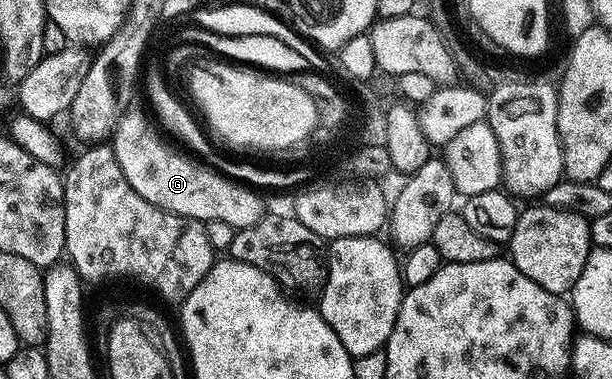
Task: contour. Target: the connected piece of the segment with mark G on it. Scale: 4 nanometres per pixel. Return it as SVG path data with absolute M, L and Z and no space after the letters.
M136 106L129 110L121 109L110 135L118 168L122 168L122 176L126 176L130 188L134 188L142 200L183 218L193 218L202 223L221 221L232 225L235 231L250 228L250 224L262 217L266 207L260 203L261 195L253 187L227 178L207 161L177 148L157 129L149 111L144 110Z

